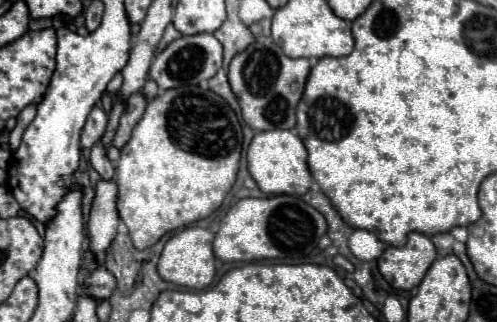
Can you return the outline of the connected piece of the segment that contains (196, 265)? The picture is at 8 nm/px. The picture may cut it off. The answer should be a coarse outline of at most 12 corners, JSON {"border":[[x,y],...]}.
{"border":[[186,227],[158,261],[162,279],[190,289],[214,281],[214,233]]}

